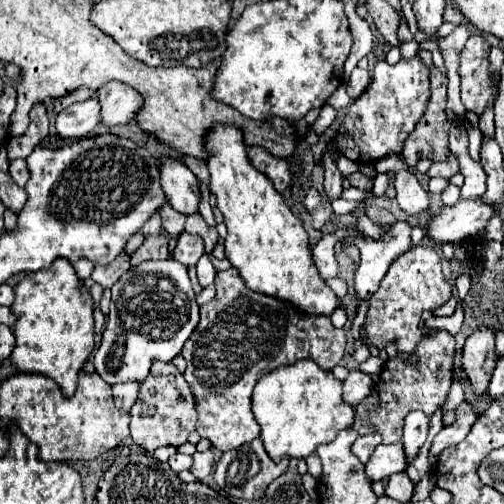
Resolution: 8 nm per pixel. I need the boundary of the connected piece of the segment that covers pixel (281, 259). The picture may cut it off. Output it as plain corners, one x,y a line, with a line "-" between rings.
217,127
217,131
209,135
209,151
213,151
213,159
207,161
211,193
215,193
217,207
225,215
229,229
223,239
225,255
239,271
245,287
281,299
303,315
331,315
337,307
337,297
325,285
313,263
309,237
269,179
253,171
245,143
241,143
241,131

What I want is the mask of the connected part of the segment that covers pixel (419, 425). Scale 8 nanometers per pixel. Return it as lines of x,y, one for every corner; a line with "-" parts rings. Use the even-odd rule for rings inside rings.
413,411
407,415
405,419
405,433
403,433
403,449
405,449
405,457
407,457
407,465
411,465
411,461
417,457
419,449
423,447
425,439
429,433
429,417
421,415
421,411

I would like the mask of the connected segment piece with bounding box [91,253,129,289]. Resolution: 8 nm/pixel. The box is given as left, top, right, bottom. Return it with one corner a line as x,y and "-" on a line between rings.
121,253
113,263
105,265
105,267
97,267
97,265
95,265
95,271
93,271
91,279
93,279
95,283
99,283
103,289
111,289
111,287
117,283
117,279
119,279
127,269
129,269
129,255

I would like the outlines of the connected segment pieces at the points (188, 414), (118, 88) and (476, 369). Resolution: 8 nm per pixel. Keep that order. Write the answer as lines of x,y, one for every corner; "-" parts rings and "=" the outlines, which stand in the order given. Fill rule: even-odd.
153,363
149,379
141,383
139,399
131,409
131,437
147,453
153,453
157,447
173,445
179,447
187,441
189,433
195,429
197,411
195,399
185,383
183,375
173,363
=
117,81
105,83
105,87
99,89
97,99
101,103
101,123
105,127
133,123
133,115
137,113
137,107
141,107
141,95
=
479,327
463,345
463,373
471,381
477,397
487,391
495,371
495,359
495,333
487,327

